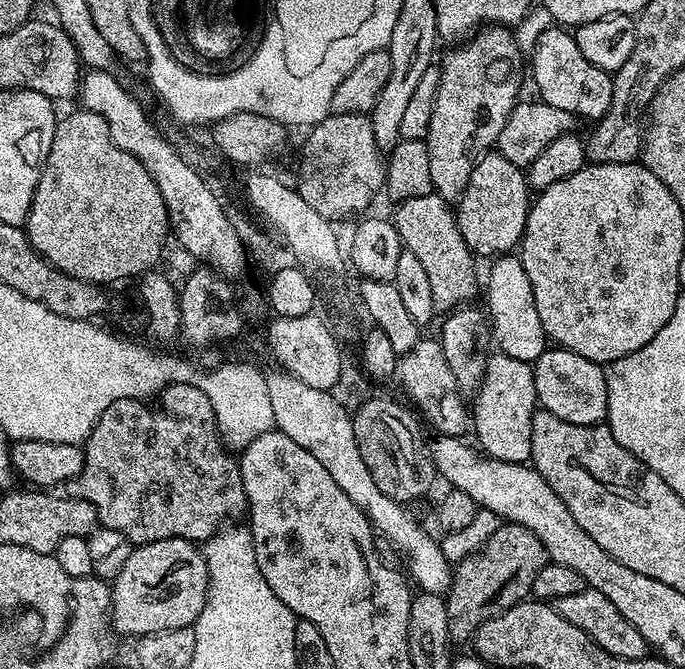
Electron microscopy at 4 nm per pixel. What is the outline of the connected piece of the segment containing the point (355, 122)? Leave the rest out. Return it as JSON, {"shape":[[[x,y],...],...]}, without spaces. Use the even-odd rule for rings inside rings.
{"shape":[[[331,113],[309,132],[298,170],[296,189],[299,196],[331,222],[366,209],[384,185],[385,161],[374,138],[371,119],[363,113]]]}

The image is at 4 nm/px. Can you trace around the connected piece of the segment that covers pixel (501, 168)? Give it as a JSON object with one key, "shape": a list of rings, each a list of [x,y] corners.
{"shape":[[[489,150],[477,159],[464,193],[455,201],[454,211],[458,230],[462,230],[470,251],[477,257],[497,258],[511,253],[523,241],[529,207],[530,189],[525,169],[514,166],[499,151]]]}

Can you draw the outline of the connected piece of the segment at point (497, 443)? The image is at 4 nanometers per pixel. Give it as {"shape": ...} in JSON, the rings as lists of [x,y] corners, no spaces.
{"shape":[[[503,354],[495,355],[489,355],[484,361],[484,374],[474,392],[476,401],[470,404],[470,424],[474,436],[476,432],[475,443],[483,455],[502,462],[522,464],[532,458],[530,430],[532,416],[538,410],[533,365]]]}

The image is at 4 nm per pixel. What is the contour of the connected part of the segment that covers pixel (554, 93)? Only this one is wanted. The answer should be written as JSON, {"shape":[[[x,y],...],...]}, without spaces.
{"shape":[[[553,26],[546,29],[542,38],[532,47],[530,53],[530,72],[536,83],[539,99],[550,106],[558,106],[558,110],[571,112],[577,118],[589,116],[592,122],[600,120],[608,112],[612,101],[612,76],[594,66],[594,62],[586,62],[582,58],[582,50],[578,50],[575,35],[567,27]]]}

